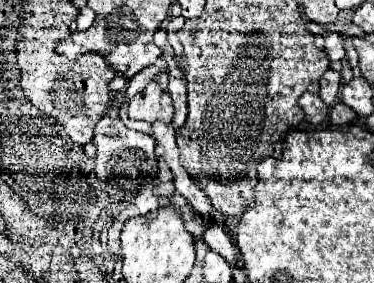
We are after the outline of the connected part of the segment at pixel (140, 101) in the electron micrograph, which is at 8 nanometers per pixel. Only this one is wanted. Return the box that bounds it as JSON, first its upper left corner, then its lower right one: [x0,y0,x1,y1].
[128,83,174,123]

